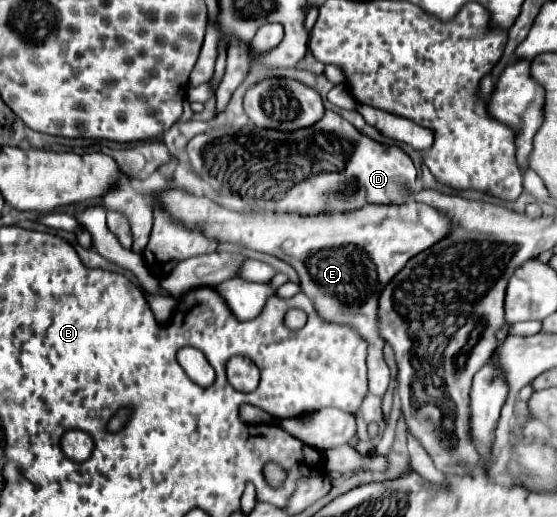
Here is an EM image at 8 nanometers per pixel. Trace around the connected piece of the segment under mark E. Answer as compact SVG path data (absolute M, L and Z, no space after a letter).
M167 189L161 193L163 205L169 209L169 213L177 219L181 219L185 225L197 225L203 227L203 231L209 237L215 237L219 243L229 241L253 251L269 253L275 255L289 265L295 267L301 279L303 293L315 303L319 315L325 321L331 323L343 323L351 325L361 333L361 337L369 343L369 357L367 357L367 367L369 367L369 391L377 397L383 397L391 379L389 367L385 365L383 359L383 341L379 337L377 329L377 299L383 287L405 267L405 263L419 255L421 251L429 249L431 245L439 243L451 229L451 219L439 213L435 207L419 203L419 201L409 201L403 205L365 205L359 211L353 213L333 213L333 215L313 215L313 217L303 217L297 213L235 213L229 211L215 201L207 197L191 197L189 193L183 193L181 189Z

